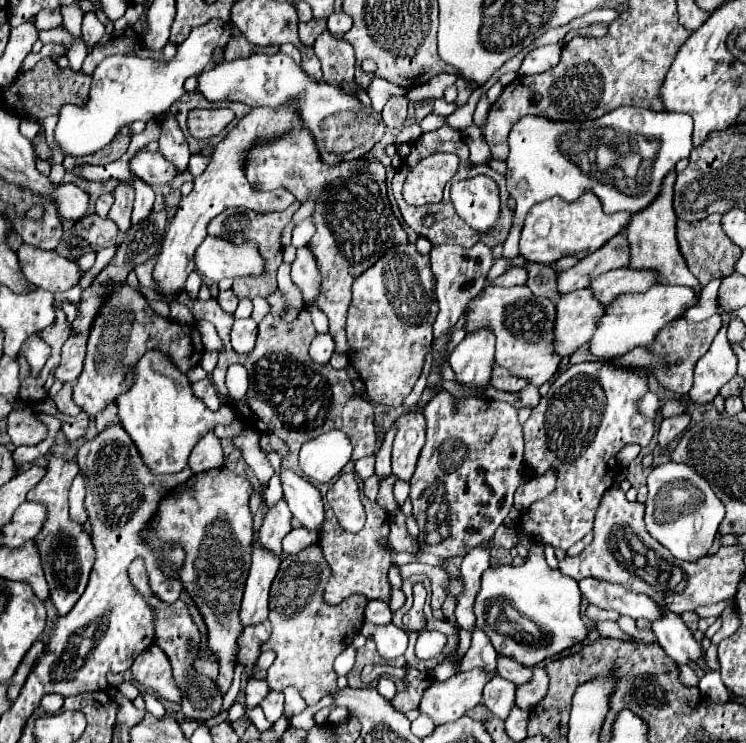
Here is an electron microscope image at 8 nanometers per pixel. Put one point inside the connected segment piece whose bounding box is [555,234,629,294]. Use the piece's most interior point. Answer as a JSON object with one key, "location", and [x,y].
{"location":[615,254]}

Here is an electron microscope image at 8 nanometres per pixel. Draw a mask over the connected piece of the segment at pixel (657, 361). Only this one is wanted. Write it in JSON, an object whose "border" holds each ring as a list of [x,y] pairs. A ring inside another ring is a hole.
{"border":[[[715,314],[703,322],[687,322],[685,318],[679,318],[679,320],[663,326],[663,330],[659,330],[659,334],[655,336],[655,342],[651,342],[651,346],[635,348],[635,350],[627,352],[625,356],[617,358],[617,362],[613,362],[613,364],[631,368],[631,370],[639,368],[639,370],[645,370],[647,374],[655,372],[655,378],[663,388],[667,388],[679,396],[685,396],[693,386],[695,362],[709,350],[709,346],[719,330],[721,330],[719,314]]]}

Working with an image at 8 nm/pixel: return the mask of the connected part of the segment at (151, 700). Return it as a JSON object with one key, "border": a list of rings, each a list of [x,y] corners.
{"border":[[[141,692],[141,694],[143,694],[143,700],[145,700],[145,708],[147,708],[147,712],[151,712],[151,714],[157,716],[157,718],[161,718],[161,716],[165,714],[163,704],[161,704],[151,692]]]}

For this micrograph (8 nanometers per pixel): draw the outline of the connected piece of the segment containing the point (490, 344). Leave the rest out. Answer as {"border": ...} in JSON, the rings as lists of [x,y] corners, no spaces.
{"border":[[[481,328],[465,336],[465,340],[449,356],[455,372],[455,382],[475,390],[471,396],[481,396],[491,382],[491,370],[495,368],[495,336],[489,328]]]}

